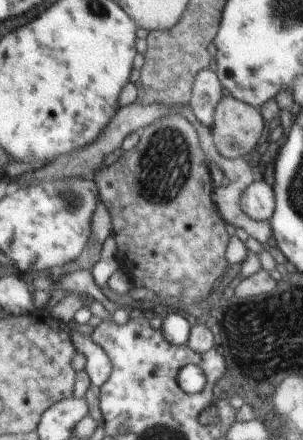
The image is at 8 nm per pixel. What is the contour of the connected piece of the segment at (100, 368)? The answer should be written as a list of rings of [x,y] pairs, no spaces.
[[[73,330],[71,331],[71,340],[75,349],[83,353],[87,359],[84,370],[88,373],[91,384],[100,387],[111,372],[111,361],[106,352],[89,336],[83,336]]]

